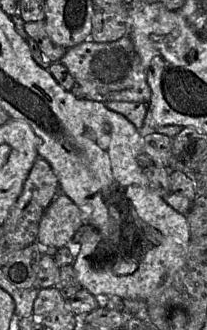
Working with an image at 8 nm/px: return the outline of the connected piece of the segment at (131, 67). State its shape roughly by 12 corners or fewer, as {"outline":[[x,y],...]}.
{"outline":[[125,35],[69,48],[62,63],[96,102],[149,104],[151,88]]}

